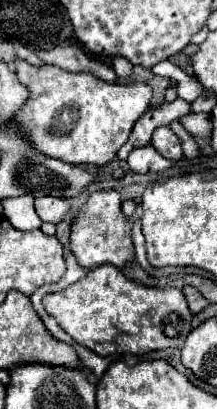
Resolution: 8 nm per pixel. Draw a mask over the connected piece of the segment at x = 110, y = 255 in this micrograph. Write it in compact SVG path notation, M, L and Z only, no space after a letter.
M94 191L90 193L86 205L78 211L70 225L70 249L82 267L98 267L112 263L116 267L134 263L134 243L132 243L132 221L120 209L118 191Z

